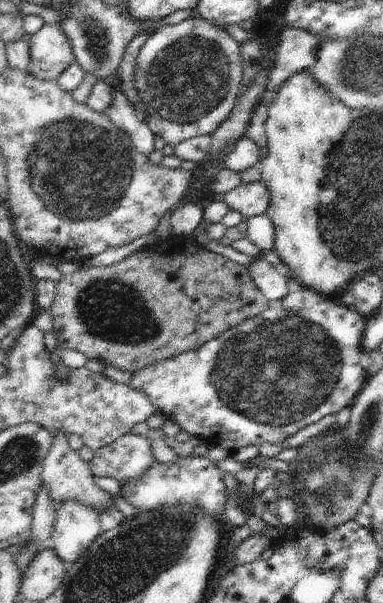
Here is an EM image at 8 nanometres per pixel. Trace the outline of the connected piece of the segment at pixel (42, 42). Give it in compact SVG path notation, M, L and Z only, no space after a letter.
M46 23L41 30L29 37L33 74L45 80L58 80L77 62L71 37L60 23Z

